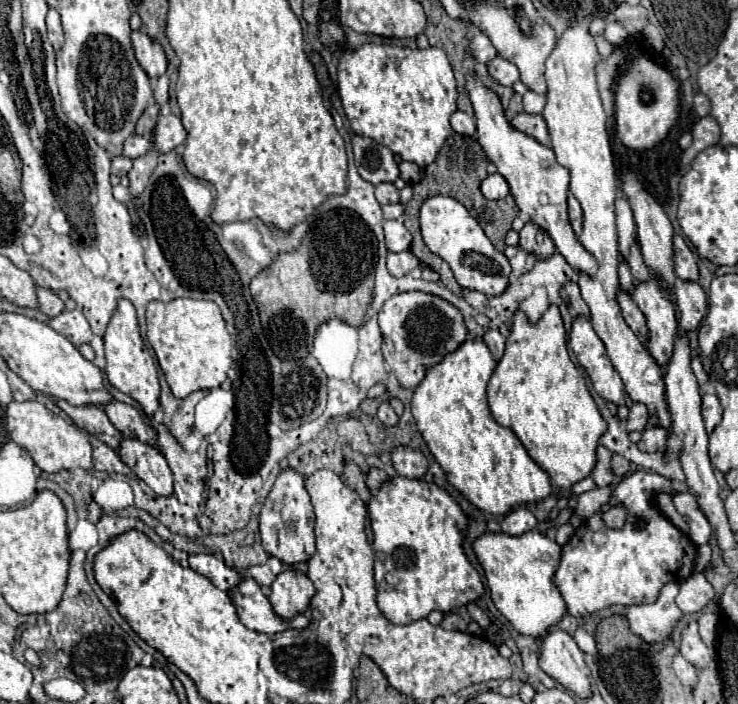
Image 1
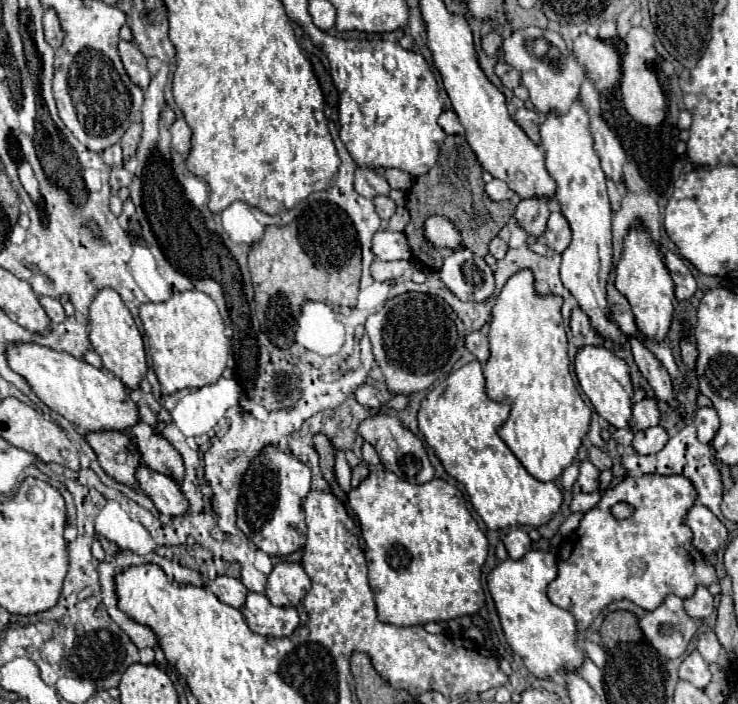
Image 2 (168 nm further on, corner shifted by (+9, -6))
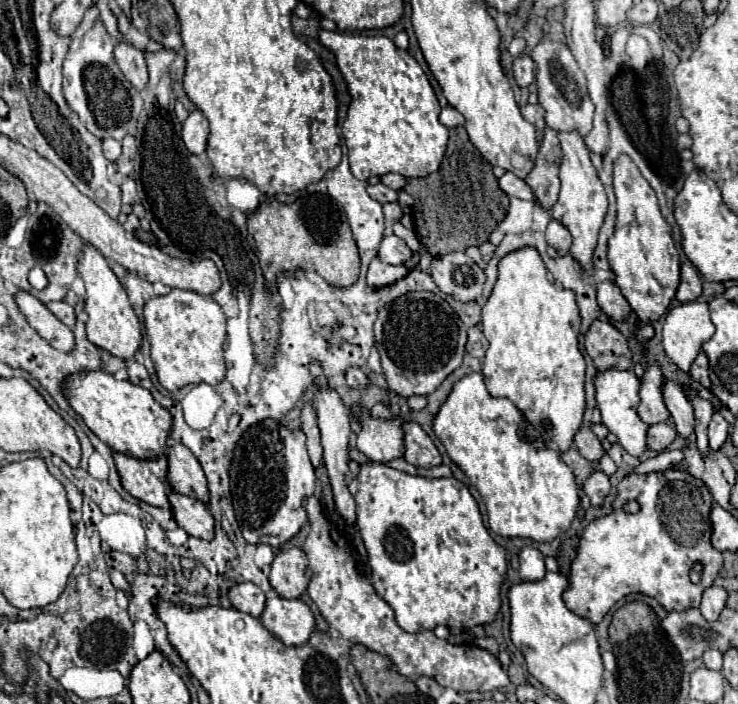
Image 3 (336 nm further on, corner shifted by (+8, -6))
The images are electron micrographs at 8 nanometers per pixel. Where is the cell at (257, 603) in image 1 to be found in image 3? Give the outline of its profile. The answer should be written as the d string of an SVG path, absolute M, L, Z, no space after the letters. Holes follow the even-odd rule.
M284 597L268 599L260 621L282 643L296 647L306 645L310 635L316 631L314 613L302 599L284 599Z

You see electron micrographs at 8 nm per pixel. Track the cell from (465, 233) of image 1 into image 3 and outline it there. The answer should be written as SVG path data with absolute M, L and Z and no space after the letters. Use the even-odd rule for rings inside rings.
M448 253L434 257L430 265L430 275L442 293L456 301L474 301L482 295L482 285L486 281L484 271L466 253Z

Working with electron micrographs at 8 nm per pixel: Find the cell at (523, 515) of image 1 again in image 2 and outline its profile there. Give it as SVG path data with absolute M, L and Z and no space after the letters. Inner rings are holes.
M521 527L511 529L503 537L503 543L505 543L507 553L509 553L511 559L521 559L521 555L525 555L525 551L529 551L529 547L531 547L531 539L529 539L529 535Z

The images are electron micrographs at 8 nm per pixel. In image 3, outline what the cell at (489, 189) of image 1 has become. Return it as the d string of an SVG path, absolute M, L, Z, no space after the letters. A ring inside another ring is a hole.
M506 171L502 177L500 177L500 187L502 191L508 195L508 197L518 197L518 199L534 199L534 193L532 189L528 187L528 183L520 177L516 177L514 173Z

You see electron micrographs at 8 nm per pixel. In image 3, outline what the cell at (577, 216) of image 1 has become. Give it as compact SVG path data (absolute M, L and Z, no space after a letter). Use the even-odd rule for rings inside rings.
M554 219L550 221L550 225L546 229L546 241L550 247L554 247L558 251L558 255L570 253L570 245L572 245L570 233L566 231L566 227L562 227L562 223L558 223Z

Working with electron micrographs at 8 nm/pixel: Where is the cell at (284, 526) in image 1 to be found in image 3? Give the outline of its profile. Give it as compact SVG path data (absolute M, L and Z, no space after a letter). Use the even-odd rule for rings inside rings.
M264 419L264 421L260 421L260 423L250 425L250 427L242 433L242 437L238 439L238 443L236 443L236 447L234 447L234 457L232 457L232 465L230 465L230 489L232 489L234 513L236 513L236 519L238 519L238 525L240 525L240 531L242 531L242 535L244 535L244 539L246 539L248 543L256 543L256 545L258 545L258 543L266 543L266 545L272 545L274 549L282 547L288 539L292 539L292 537L306 525L308 517L306 517L304 505L306 505L308 497L314 493L314 489L316 489L314 467L312 467L310 457L308 457L308 451L306 451L306 435L304 435L300 429L288 429L288 427L284 427L282 423L278 423L278 421L274 421L274 419Z

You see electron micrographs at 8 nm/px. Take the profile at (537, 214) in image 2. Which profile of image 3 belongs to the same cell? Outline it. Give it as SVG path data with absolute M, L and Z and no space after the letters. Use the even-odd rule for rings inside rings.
M546 127L544 139L540 143L540 151L536 155L534 169L526 177L526 181L530 183L534 191L534 197L546 209L550 209L554 205L554 199L558 199L560 163L562 163L562 151L560 151L560 141L558 141L558 131Z

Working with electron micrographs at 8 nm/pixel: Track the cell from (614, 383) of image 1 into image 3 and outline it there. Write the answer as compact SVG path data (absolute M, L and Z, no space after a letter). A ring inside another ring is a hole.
M604 371L604 373L598 373L596 377L596 401L602 413L602 423L618 437L618 443L634 457L640 457L646 453L648 449L646 431L650 427L636 413L636 407L640 403L638 383L640 381L632 371Z

